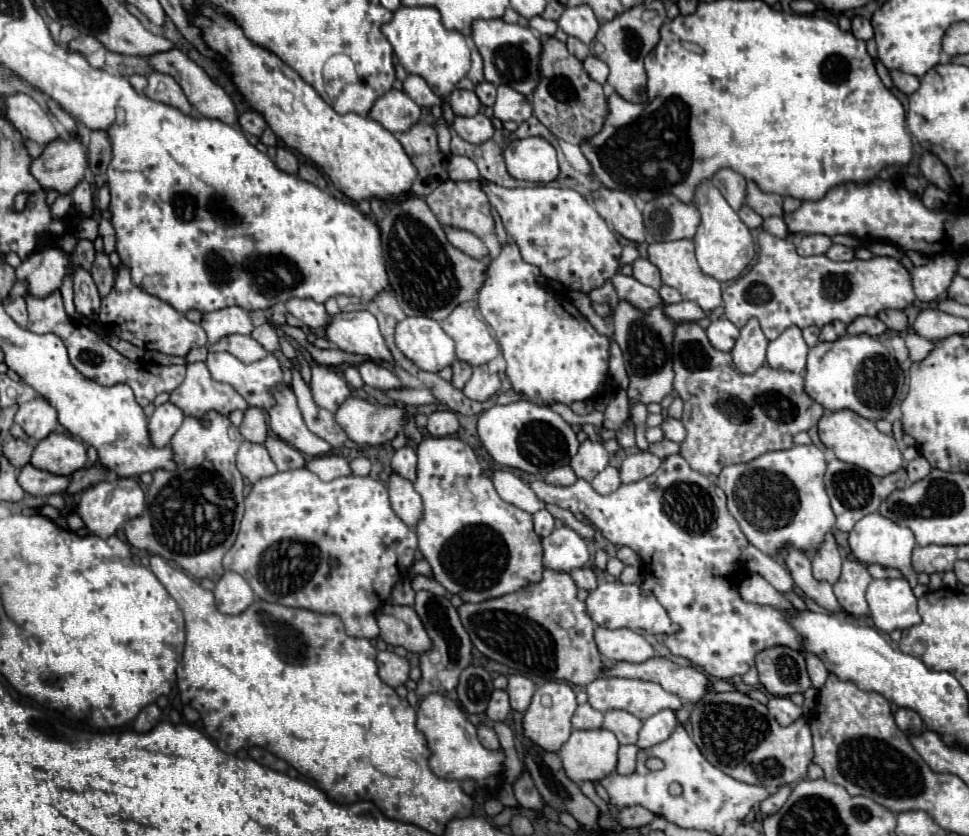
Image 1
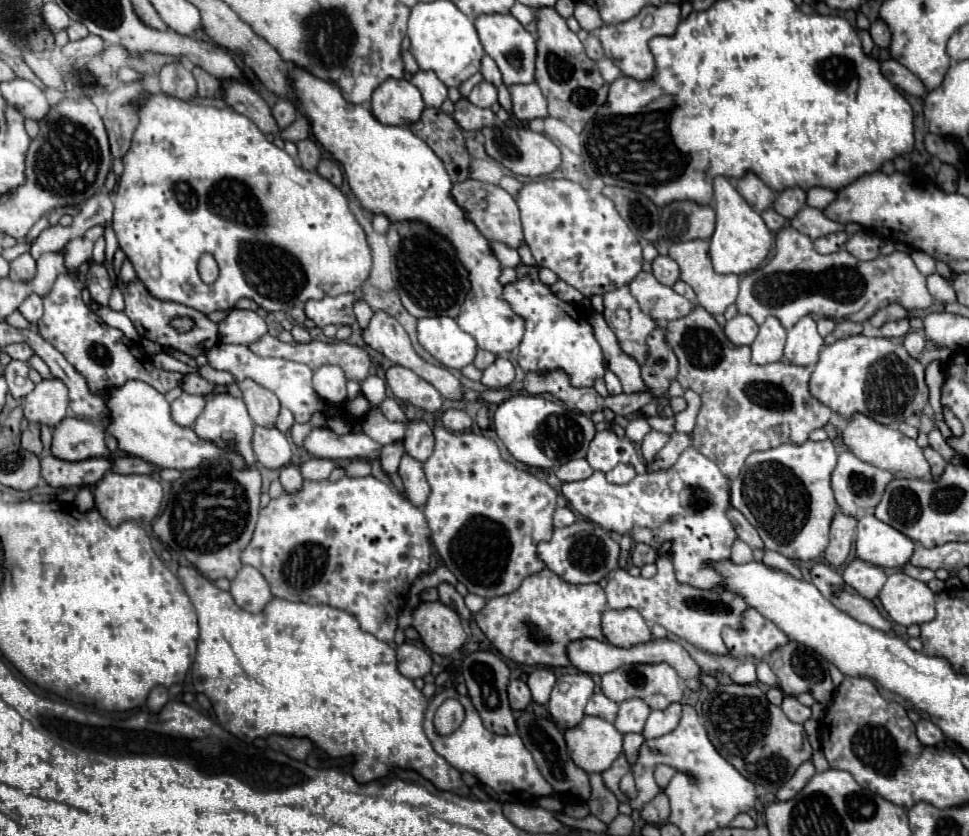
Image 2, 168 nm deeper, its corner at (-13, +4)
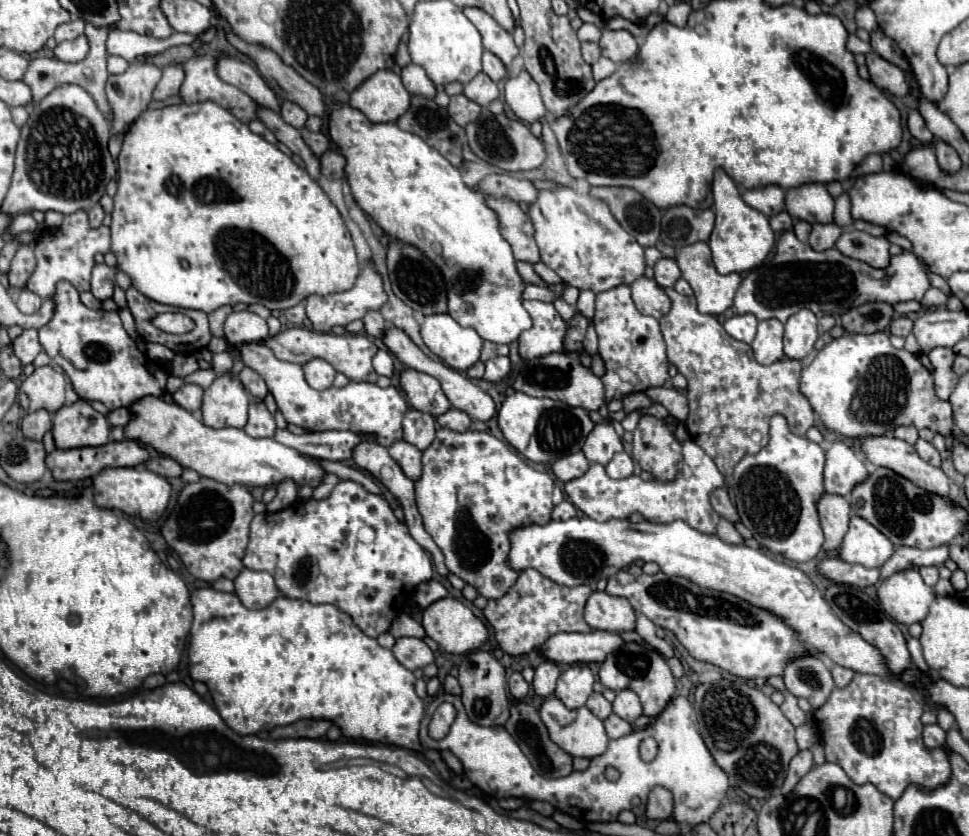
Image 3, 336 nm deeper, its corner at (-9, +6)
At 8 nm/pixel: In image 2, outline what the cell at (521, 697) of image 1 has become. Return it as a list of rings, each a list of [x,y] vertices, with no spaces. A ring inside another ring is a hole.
[[[537,667],[535,672],[529,674],[527,684],[529,684],[529,688],[531,688],[533,700],[535,700],[537,704],[547,704],[551,690],[553,690],[553,684],[555,684],[555,674],[553,674],[553,671],[548,667]]]

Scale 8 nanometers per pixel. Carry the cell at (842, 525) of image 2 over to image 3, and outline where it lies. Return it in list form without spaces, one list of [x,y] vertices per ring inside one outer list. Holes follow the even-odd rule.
[[[825,494],[819,500],[817,508],[819,508],[819,518],[821,518],[821,528],[825,532],[823,548],[827,552],[837,550],[843,544],[843,538],[849,528],[849,520],[851,520],[849,500],[845,496]]]

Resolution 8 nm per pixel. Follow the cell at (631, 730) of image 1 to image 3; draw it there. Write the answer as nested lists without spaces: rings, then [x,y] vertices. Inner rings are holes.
[[[621,690],[617,692],[617,698],[613,702],[613,712],[627,720],[627,722],[633,722],[637,720],[641,714],[643,714],[643,708],[641,708],[641,702],[639,702],[639,696],[631,690]]]

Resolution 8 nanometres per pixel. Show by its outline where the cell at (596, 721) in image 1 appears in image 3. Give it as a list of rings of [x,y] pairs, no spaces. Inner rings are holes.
[[[593,692],[593,694],[589,696],[587,708],[589,708],[597,718],[601,718],[601,720],[605,720],[605,718],[611,714],[611,702],[605,700],[605,696],[603,696],[603,694],[597,694],[597,692]]]

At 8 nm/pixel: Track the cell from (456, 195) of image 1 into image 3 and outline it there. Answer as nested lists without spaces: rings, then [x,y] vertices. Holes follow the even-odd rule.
[[[485,196],[485,204],[497,212],[501,236],[505,236],[505,240],[511,244],[515,260],[525,260],[529,264],[539,262],[539,250],[533,240],[533,226],[525,210],[521,210],[521,206],[509,198]]]

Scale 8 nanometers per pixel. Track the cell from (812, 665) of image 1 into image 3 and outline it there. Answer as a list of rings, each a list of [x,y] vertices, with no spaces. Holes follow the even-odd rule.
[[[833,666],[831,668],[831,674],[833,674],[833,680],[835,680],[835,686],[837,688],[843,688],[843,686],[847,686],[849,682],[851,682],[851,678],[853,678],[853,670],[847,670],[847,668],[841,668],[841,666]]]

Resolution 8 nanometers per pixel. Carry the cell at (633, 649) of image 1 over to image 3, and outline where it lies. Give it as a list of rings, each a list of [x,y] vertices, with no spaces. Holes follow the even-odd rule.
[[[595,590],[585,606],[585,620],[593,630],[631,632],[635,630],[635,610],[625,598]]]

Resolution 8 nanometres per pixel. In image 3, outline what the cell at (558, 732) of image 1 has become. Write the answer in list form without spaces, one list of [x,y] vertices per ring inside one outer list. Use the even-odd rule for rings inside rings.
[[[585,664],[569,666],[559,676],[553,696],[557,696],[567,708],[581,708],[593,692],[593,682],[595,678]]]

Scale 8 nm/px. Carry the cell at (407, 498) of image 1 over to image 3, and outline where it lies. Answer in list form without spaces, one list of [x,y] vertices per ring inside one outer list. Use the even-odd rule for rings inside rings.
[[[399,440],[389,448],[389,454],[401,466],[405,476],[409,476],[413,482],[421,478],[421,450],[407,444],[405,440]]]

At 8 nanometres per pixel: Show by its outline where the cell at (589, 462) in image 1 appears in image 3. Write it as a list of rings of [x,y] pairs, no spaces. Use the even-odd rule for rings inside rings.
[[[597,424],[587,436],[585,446],[583,446],[585,458],[589,462],[597,462],[603,466],[613,458],[613,454],[621,450],[623,450],[623,442],[611,424]]]

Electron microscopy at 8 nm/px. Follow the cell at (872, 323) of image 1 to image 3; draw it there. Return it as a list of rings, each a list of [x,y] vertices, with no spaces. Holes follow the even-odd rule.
[[[901,316],[901,318],[895,318],[895,320],[891,322],[889,332],[895,334],[895,336],[903,336],[903,338],[905,338],[905,336],[911,332],[911,328],[913,328],[913,320],[907,318],[907,316]]]

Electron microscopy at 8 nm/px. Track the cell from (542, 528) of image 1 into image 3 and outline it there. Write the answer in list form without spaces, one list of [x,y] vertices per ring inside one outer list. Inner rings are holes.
[[[563,500],[553,508],[553,520],[569,520],[573,516],[577,516],[577,508],[569,500]]]

